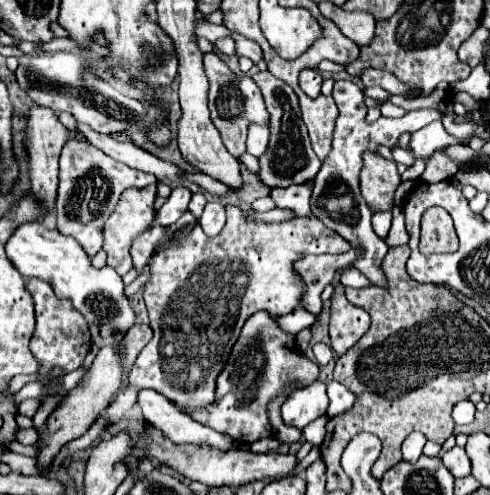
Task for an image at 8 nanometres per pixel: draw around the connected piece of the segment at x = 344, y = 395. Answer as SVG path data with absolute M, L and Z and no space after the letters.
M330 382L328 384L328 398L330 398L330 406L328 406L328 416L330 418L344 414L346 410L350 410L350 406L354 406L354 402L358 400L354 392L346 390L342 384L338 382Z

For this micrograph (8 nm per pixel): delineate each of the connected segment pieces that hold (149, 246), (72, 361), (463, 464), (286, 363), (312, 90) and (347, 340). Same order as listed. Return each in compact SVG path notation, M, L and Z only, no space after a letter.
M154 220L154 222L150 224L150 228L132 242L132 250L130 250L130 252L132 252L134 266L136 266L138 272L140 272L142 266L146 264L148 256L152 254L154 246L156 246L156 242L162 238L162 234L164 234L164 226L160 226L160 224Z
M30 278L26 282L26 288L30 290L34 298L34 308L36 308L36 330L30 340L30 350L42 362L42 368L38 372L40 380L54 366L60 366L64 372L72 372L80 368L90 350L90 330L82 314L72 310L72 306L62 306L62 302L54 296L50 284L38 278Z
M454 446L446 452L442 452L440 460L452 472L452 476L456 476L456 478L470 474L470 458L464 452L464 448L460 448L460 446Z
M260 310L244 322L238 344L232 346L230 358L222 374L216 378L216 400L210 406L186 412L196 422L222 432L236 442L250 444L272 434L268 404L278 398L291 383L300 382L303 386L312 384L318 378L318 372L318 364L298 350L296 336L284 332L276 318L270 318L266 310Z
M302 70L300 72L300 88L310 96L318 98L320 88L322 88L322 76L318 70Z
M344 286L334 288L332 296L332 312L330 312L330 346L342 356L348 348L352 348L368 330L370 316L366 310L352 306L344 296Z

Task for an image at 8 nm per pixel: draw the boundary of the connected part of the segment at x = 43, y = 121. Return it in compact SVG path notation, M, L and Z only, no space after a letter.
M32 104L28 110L28 118L26 118L26 128L24 128L24 150L26 150L26 162L28 162L28 174L30 174L30 182L32 182L32 190L34 196L48 208L48 212L54 208L54 198L56 198L56 188L58 188L58 156L60 150L66 146L66 140L70 140L72 136L76 140L86 142L86 136L78 130L68 130L56 116L54 110Z

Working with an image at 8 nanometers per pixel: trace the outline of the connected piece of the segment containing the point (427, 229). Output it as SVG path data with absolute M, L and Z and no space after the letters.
M434 206L422 216L420 232L420 252L450 252L458 250L458 236L454 234L454 224L446 210Z

